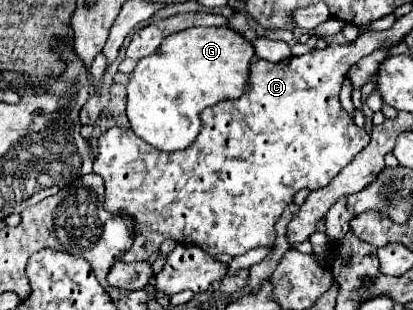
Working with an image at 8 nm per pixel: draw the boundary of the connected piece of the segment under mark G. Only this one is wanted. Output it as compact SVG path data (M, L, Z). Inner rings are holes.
M193 27L169 35L153 55L137 63L127 83L127 117L133 133L159 151L179 151L189 147L201 129L199 115L205 107L211 107L225 99L241 97L245 93L249 63L253 55L253 45L245 41L241 33L229 27Z

